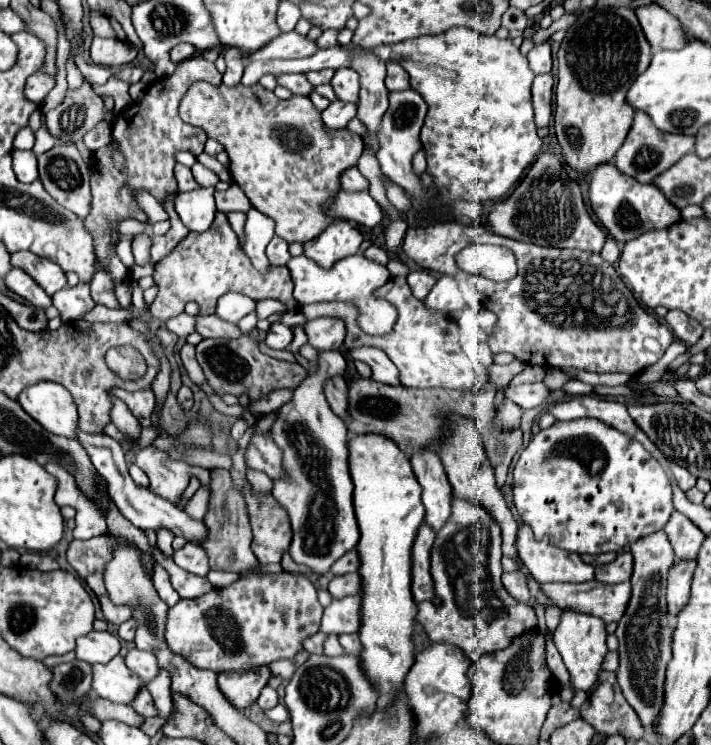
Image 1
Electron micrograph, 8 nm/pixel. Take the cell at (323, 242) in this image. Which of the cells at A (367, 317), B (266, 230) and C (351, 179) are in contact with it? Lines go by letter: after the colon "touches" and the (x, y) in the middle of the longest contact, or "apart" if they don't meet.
A: touches (328, 267)
B: apart
C: apart

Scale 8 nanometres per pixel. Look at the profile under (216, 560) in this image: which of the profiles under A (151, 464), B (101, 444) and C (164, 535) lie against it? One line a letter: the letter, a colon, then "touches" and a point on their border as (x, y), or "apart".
A: touches (210, 479)
B: touches (208, 531)
C: apart

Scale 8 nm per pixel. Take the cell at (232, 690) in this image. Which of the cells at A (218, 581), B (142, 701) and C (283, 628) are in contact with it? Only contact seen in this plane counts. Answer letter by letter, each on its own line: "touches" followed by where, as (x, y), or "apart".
A: apart
B: apart
C: touches (243, 670)

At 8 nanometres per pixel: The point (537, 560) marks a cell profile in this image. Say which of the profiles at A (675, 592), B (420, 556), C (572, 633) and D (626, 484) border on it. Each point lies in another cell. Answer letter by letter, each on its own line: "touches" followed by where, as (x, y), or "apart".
A: apart
B: apart
C: apart
D: touches (548, 539)

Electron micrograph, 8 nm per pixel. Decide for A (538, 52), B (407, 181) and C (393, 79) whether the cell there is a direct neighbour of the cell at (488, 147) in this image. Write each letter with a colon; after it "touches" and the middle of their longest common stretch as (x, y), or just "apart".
A: touches (530, 66)
B: touches (425, 113)
C: touches (402, 67)

